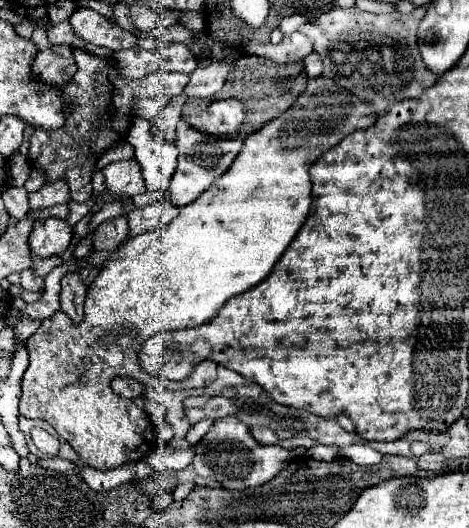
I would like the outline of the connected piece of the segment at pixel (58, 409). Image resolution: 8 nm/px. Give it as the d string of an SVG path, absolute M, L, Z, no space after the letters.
M317 77L317 79L309 79L309 83L307 83L307 89L303 91L303 95L293 103L293 107L291 109L287 109L281 117L277 117L277 119L273 119L273 121L269 121L267 125L263 125L259 131L255 131L255 133L251 133L247 139L245 139L245 143L243 143L243 149L241 149L241 153L237 155L237 159L233 161L233 165L229 167L229 171L225 173L225 177L221 177L217 183L213 183L211 187L209 187L209 191L205 191L203 195L199 195L193 203L189 203L189 205L185 205L183 209L181 209L181 213L169 223L169 225L165 225L165 227L155 227L155 229L151 229L151 231L145 231L145 233L141 233L141 235L137 235L137 237L131 237L131 239L127 239L121 247L117 247L111 255L109 255L109 259L103 263L103 269L101 269L101 273L95 277L95 281L89 285L89 289L87 289L87 297L85 297L85 319L83 319L83 323L81 325L73 325L71 323L71 319L63 313L63 311L57 311L55 315L51 315L51 317L47 317L47 319L43 319L41 323L41 327L37 329L37 333L33 333L29 339L27 339L27 349L29 349L29 367L27 367L27 371L25 371L25 375L23 375L23 381L21 381L21 399L19 399L19 413L21 415L25 415L25 417L31 417L31 419L43 419L43 421L47 421L77 453L79 453L79 457L89 465L89 467L93 467L93 469L99 469L99 471L107 471L107 469L115 469L115 467L119 467L119 465L123 465L123 463L133 463L133 461L141 461L141 459L145 459L149 453L153 453L155 449L157 449L157 437L155 437L155 425L151 423L151 419L149 419L149 415L143 411L143 409L139 409L133 401L127 401L127 399L123 399L123 397L119 397L119 395L115 395L115 391L111 389L111 381L115 379L115 377L129 377L129 379L135 379L135 347L139 347L141 343L145 343L149 337L157 335L157 333L165 333L165 331L173 331L173 329L185 329L185 327L199 327L199 325L203 325L203 323L207 323L209 319L213 319L217 313L219 313L219 307L227 301L227 299L231 299L231 297L235 297L235 295L239 295L239 293L243 293L243 291L247 291L247 289L251 289L251 287L255 287L259 281L263 281L267 275L269 275L269 271L273 269L273 265L277 263L277 259L283 255L283 251L287 249L287 245L293 241L293 237L297 235L297 231L299 231L299 227L303 225L303 221L305 221L305 217L307 217L307 213L309 213L309 207L311 207L311 183L309 183L309 167L327 151L327 149L331 149L333 145L337 145L343 137L347 137L349 133L353 133L353 131L357 131L357 129L365 129L365 127L369 127L369 125L373 125L375 123L375 113L361 101L361 99L357 99L357 97L353 97L353 95L349 95L347 91L343 91L341 87L337 87L331 79L325 79L325 77Z

